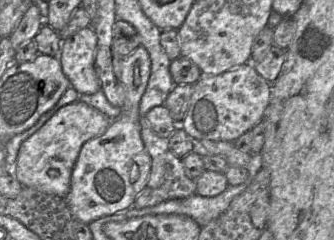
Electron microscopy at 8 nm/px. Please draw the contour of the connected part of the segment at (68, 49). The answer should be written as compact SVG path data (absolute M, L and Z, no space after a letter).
M90 26L62 40L59 55L62 70L79 94L101 90L95 71L96 50L97 35Z

